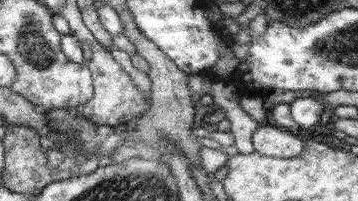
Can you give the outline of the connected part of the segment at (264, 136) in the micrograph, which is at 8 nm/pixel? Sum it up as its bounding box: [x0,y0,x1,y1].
[253,125,305,159]

